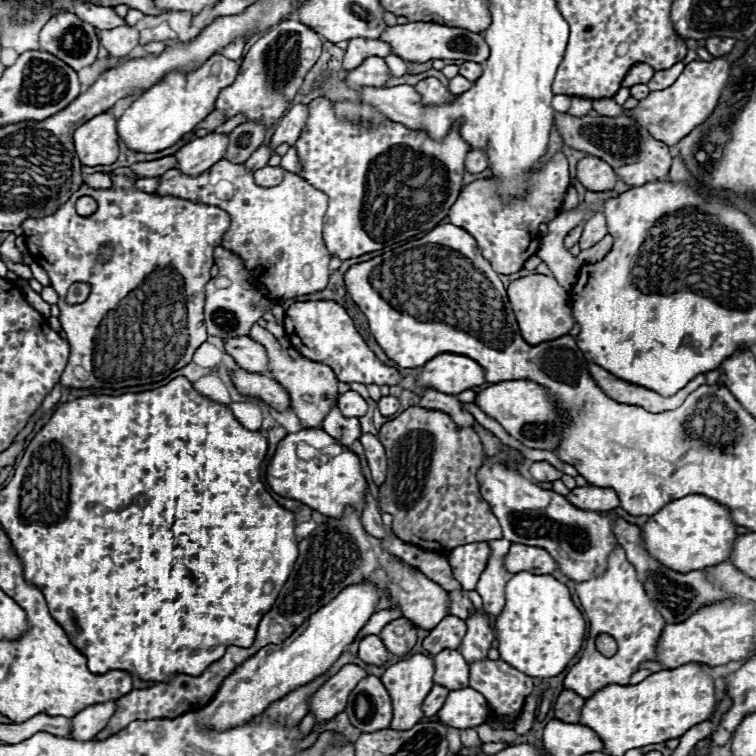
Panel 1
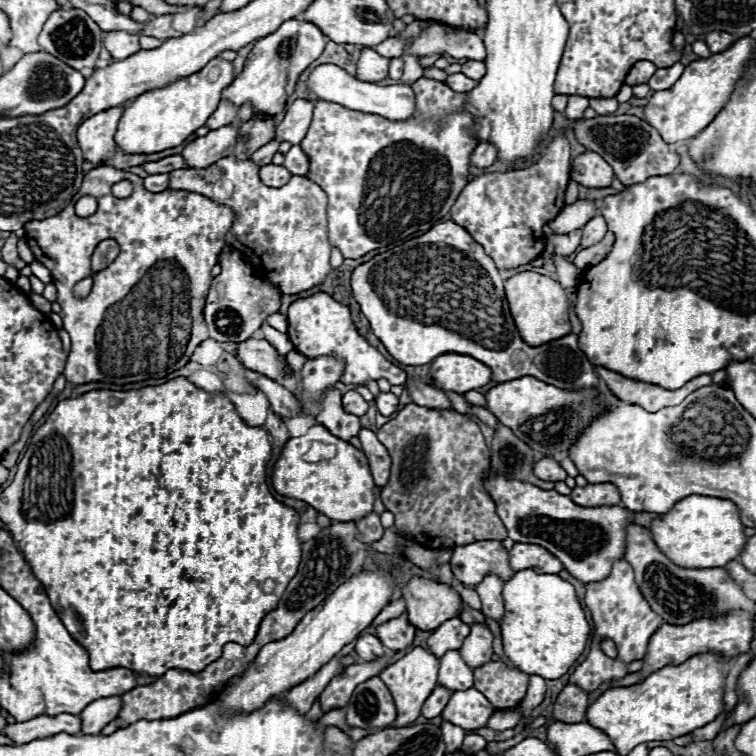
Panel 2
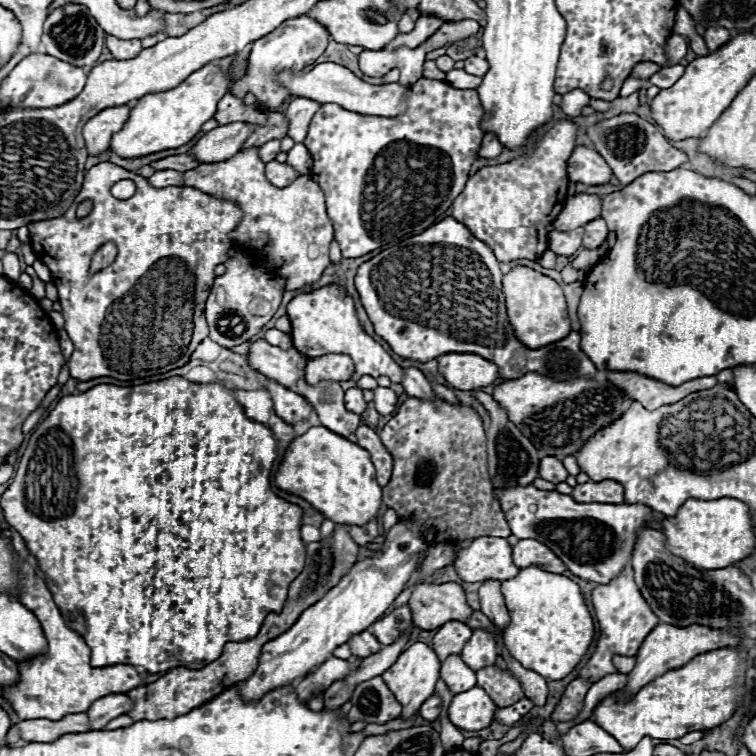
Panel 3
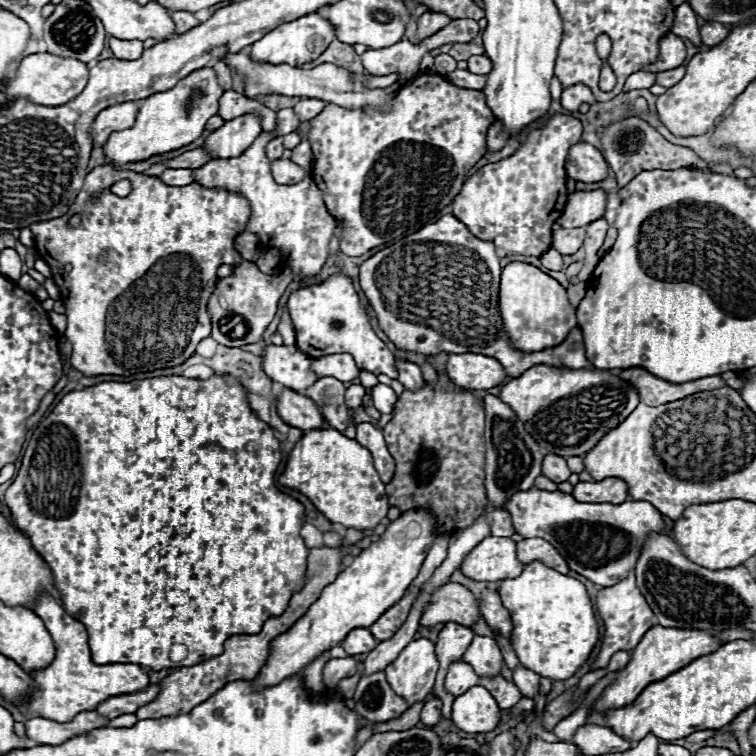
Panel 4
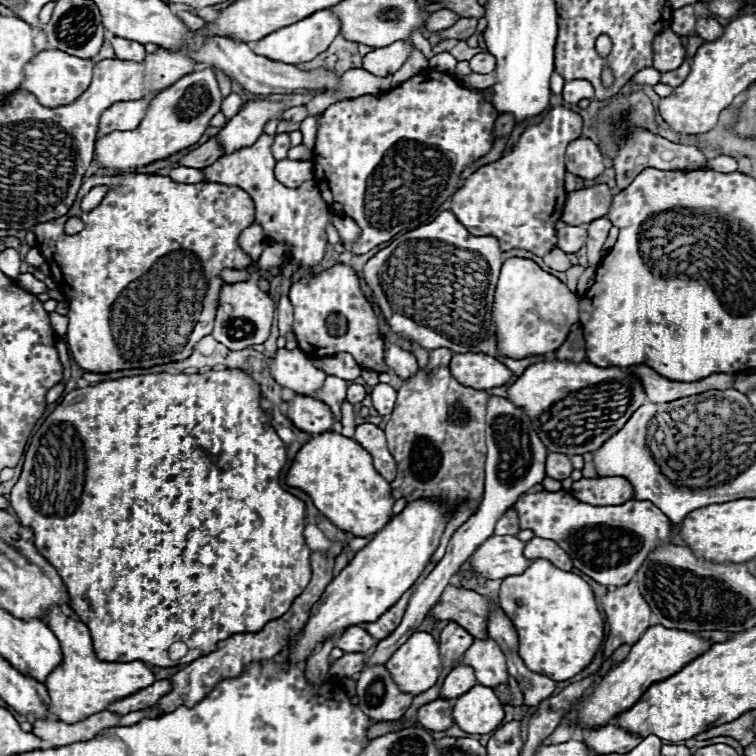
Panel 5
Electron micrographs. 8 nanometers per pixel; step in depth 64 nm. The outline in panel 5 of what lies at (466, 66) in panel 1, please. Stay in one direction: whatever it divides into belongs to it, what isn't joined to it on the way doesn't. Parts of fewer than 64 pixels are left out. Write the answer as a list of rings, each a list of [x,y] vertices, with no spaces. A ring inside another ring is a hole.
[[[480,52],[470,60],[470,68],[472,72],[478,72],[478,74],[490,74],[496,68],[496,58],[488,52]]]

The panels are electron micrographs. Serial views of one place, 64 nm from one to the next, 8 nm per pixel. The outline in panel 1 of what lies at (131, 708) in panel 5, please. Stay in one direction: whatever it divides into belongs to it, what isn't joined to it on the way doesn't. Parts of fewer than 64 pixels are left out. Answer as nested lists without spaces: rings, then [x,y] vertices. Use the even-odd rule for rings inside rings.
[[[108,700],[108,702],[100,702],[100,704],[92,704],[84,708],[80,714],[72,718],[74,730],[70,738],[92,740],[100,730],[106,728],[108,718],[112,718],[114,712],[116,712],[116,700]]]

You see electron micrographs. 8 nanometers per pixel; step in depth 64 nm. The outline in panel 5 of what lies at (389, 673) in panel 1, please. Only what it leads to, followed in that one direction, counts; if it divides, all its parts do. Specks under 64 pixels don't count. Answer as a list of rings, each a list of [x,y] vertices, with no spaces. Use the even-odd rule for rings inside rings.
[[[416,630],[386,662],[394,682],[402,692],[418,696],[438,680],[442,658],[432,634]]]

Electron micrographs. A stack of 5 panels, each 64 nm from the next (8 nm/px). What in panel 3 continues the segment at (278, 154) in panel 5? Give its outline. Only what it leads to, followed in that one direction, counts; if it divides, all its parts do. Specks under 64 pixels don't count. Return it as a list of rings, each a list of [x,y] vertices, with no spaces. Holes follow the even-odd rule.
[[[276,140],[276,142],[266,142],[264,146],[260,146],[260,158],[262,158],[264,162],[274,160],[274,158],[278,156],[278,152],[280,152],[280,140]]]

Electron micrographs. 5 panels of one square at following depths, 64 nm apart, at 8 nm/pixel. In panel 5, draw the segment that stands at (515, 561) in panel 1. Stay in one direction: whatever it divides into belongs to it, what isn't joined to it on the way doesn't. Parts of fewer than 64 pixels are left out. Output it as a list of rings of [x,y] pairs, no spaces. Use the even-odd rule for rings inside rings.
[[[532,538],[524,548],[524,556],[528,560],[548,558],[554,566],[562,570],[572,570],[572,558],[566,554],[566,550],[562,550],[556,542],[546,540],[546,538]]]

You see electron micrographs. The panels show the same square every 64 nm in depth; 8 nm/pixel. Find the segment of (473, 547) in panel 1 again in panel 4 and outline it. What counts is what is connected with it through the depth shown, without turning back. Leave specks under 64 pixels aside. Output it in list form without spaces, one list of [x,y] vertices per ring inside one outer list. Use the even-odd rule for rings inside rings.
[[[488,536],[466,556],[460,568],[468,578],[496,582],[516,578],[524,564],[516,558],[516,542],[512,538]]]

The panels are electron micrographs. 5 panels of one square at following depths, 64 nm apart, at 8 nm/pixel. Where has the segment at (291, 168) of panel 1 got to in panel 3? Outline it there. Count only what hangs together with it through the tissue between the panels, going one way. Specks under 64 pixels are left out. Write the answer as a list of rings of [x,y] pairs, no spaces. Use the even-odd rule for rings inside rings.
[[[296,144],[290,152],[288,152],[288,160],[290,166],[294,166],[300,174],[310,174],[312,168],[312,157],[308,154],[308,148],[304,144]]]

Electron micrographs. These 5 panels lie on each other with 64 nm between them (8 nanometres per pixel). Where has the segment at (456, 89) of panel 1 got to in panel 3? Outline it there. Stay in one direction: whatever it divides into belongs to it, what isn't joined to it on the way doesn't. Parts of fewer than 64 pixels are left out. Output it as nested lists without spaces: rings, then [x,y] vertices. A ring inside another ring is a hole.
[[[450,70],[450,72],[446,72],[446,82],[450,82],[454,88],[464,90],[464,88],[480,86],[482,78],[480,76],[472,76],[472,74],[464,72],[464,70]]]

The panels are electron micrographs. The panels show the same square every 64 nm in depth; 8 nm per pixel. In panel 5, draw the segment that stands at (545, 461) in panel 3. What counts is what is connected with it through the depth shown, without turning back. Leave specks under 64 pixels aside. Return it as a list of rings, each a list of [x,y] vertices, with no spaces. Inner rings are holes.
[[[548,454],[548,460],[546,460],[546,476],[550,478],[556,478],[556,480],[564,480],[572,474],[572,462],[566,454]]]

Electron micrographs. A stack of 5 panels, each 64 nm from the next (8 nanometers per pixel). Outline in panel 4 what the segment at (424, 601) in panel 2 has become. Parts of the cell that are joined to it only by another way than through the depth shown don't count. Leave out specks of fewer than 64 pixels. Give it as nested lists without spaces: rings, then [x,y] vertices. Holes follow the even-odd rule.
[[[454,582],[444,584],[434,592],[432,602],[424,608],[420,624],[422,626],[434,626],[434,624],[446,624],[456,622],[466,628],[472,628],[480,620],[480,608],[476,596]]]

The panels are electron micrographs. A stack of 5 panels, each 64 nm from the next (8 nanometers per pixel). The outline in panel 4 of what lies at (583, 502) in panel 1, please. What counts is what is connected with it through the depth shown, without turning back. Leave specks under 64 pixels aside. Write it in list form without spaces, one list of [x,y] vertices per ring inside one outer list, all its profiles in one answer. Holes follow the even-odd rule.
[[[604,478],[600,482],[578,482],[572,496],[578,502],[622,504],[628,500],[628,486],[620,478]]]

